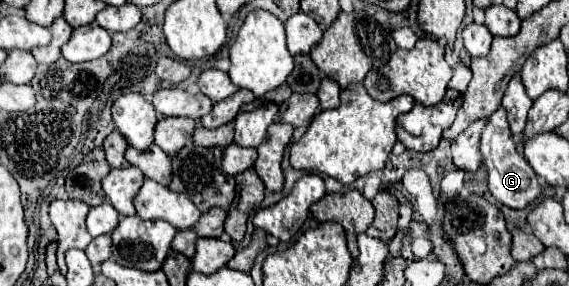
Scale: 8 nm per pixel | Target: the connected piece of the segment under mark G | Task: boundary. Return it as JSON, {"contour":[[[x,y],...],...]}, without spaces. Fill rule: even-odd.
{"contour":[[[499,107],[487,121],[487,127],[481,137],[481,153],[483,153],[483,161],[487,165],[487,173],[489,173],[487,175],[489,191],[499,203],[513,207],[513,209],[523,209],[541,197],[543,189],[535,177],[535,171],[525,161],[523,153],[519,153],[519,149],[517,149],[517,137],[513,137],[513,133],[509,131],[503,107]]]}

